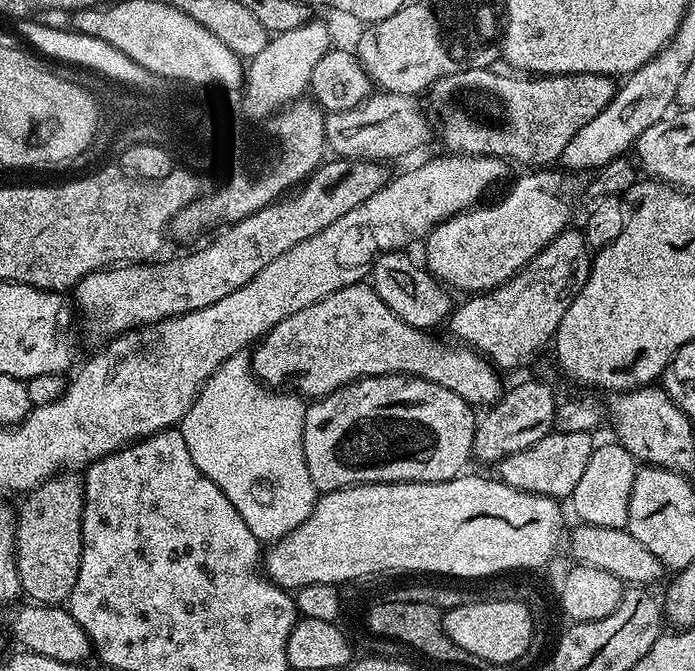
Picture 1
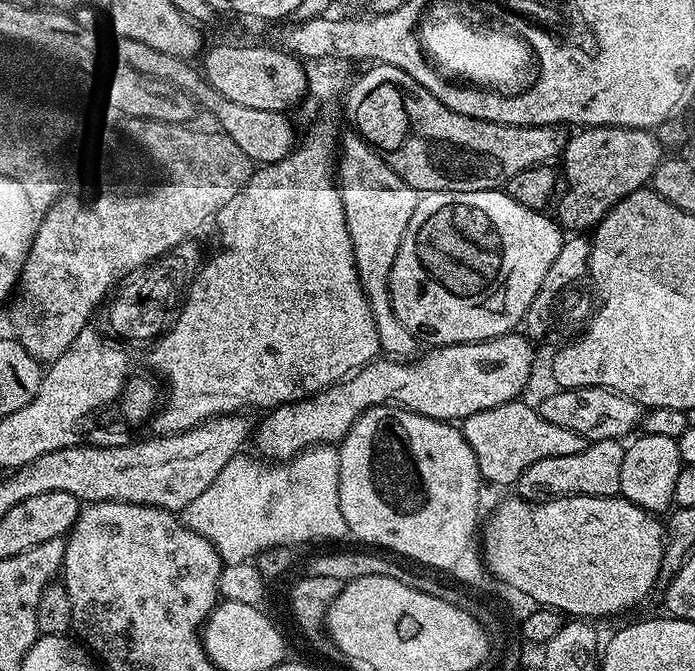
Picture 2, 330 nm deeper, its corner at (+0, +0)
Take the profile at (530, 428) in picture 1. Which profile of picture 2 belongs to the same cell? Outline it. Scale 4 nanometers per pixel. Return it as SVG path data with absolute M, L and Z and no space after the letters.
M561 388L538 404L538 411L546 422L554 422L554 426L566 426L566 430L574 430L574 434L582 434L585 441L620 440L627 432L635 433L638 425L646 415L642 404L636 404L621 392L612 392L609 388Z

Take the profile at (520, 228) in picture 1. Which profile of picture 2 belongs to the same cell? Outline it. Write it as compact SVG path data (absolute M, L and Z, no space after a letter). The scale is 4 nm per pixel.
M491 188L473 192L454 190L425 192L421 195L418 206L414 206L410 226L406 226L402 246L398 246L398 258L394 258L394 266L390 270L390 298L394 306L394 314L398 314L402 326L406 326L406 330L410 330L410 334L414 334L421 345L428 344L424 346L473 344L479 340L493 340L499 336L509 335L513 330L521 327L525 314L530 310L530 302L534 302L534 294L538 294L542 286L542 278L546 278L546 270L550 270L554 258L558 258L558 250L562 250L565 239L565 229L561 228L547 211L522 206L522 202L508 195L507 191Z

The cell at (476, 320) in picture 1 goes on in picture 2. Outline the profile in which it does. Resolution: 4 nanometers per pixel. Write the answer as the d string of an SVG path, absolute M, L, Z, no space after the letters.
M509 334L493 340L479 340L473 344L441 344L425 351L428 352L425 356L420 354L407 362L391 358L374 359L326 390L315 392L314 395L301 400L293 400L291 404L279 404L271 409L265 415L268 417L257 428L255 425L254 444L256 440L257 448L255 451L269 461L287 462L305 448L315 448L318 444L335 445L344 439L350 426L354 426L354 422L363 412L379 404L408 408L411 412L435 420L462 422L470 414L478 414L478 410L490 410L521 395L520 391L527 386L528 379L532 376L532 351L534 345L527 335Z

